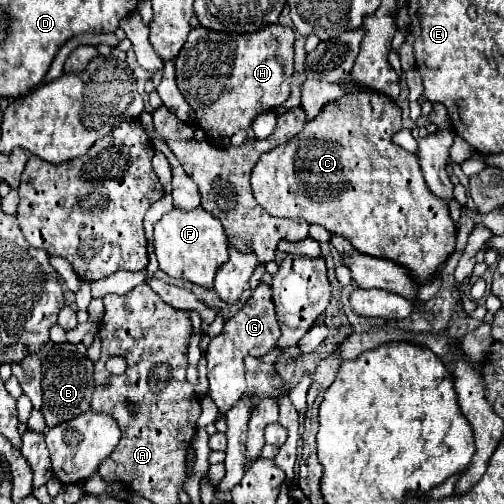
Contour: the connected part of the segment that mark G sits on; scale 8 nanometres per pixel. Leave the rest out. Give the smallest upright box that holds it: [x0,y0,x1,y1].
[206,282,280,412]

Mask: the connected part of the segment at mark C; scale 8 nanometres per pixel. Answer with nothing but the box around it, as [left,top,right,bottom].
[252,78,456,284]

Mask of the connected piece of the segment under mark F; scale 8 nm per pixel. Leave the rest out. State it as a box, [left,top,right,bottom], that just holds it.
[154,208,228,286]

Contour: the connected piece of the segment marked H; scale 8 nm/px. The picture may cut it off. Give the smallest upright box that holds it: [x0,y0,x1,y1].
[176,24,294,136]

